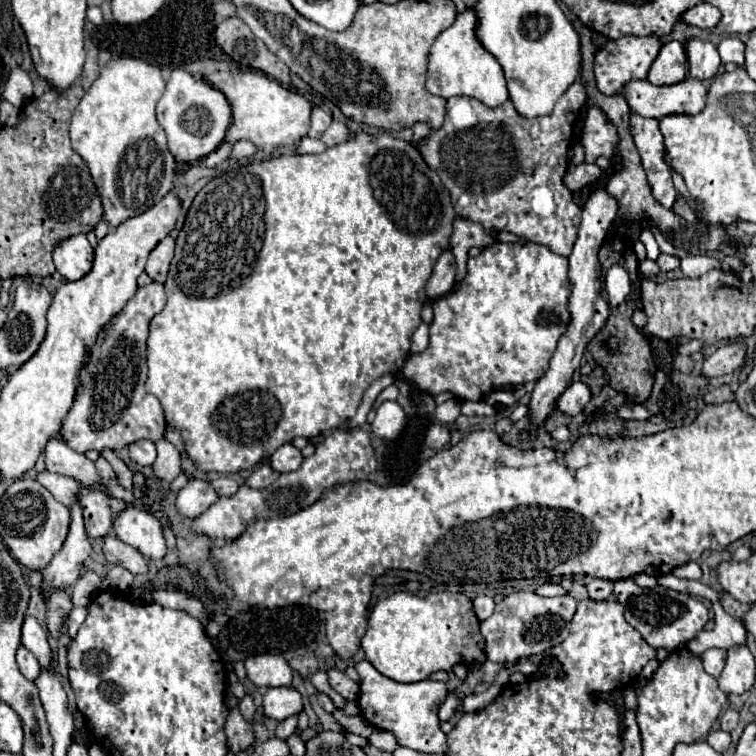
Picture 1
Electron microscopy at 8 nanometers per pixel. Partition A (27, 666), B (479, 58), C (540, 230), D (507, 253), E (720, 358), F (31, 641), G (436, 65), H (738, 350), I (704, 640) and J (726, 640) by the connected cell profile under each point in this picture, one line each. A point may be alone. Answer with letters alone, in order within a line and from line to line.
A
B G
C
D
E H
F
I J

